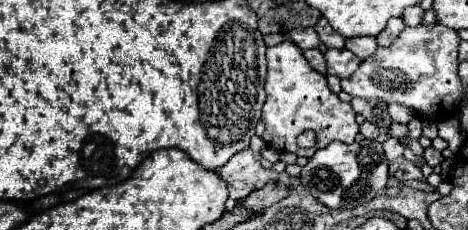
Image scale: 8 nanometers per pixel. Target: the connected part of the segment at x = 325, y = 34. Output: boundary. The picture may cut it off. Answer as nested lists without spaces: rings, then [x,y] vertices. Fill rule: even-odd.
[[[319,18],[313,28],[317,30],[319,40],[321,40],[327,48],[345,48],[345,38],[343,38],[341,34],[337,34],[337,32],[329,26],[329,22],[327,22],[325,18]]]

